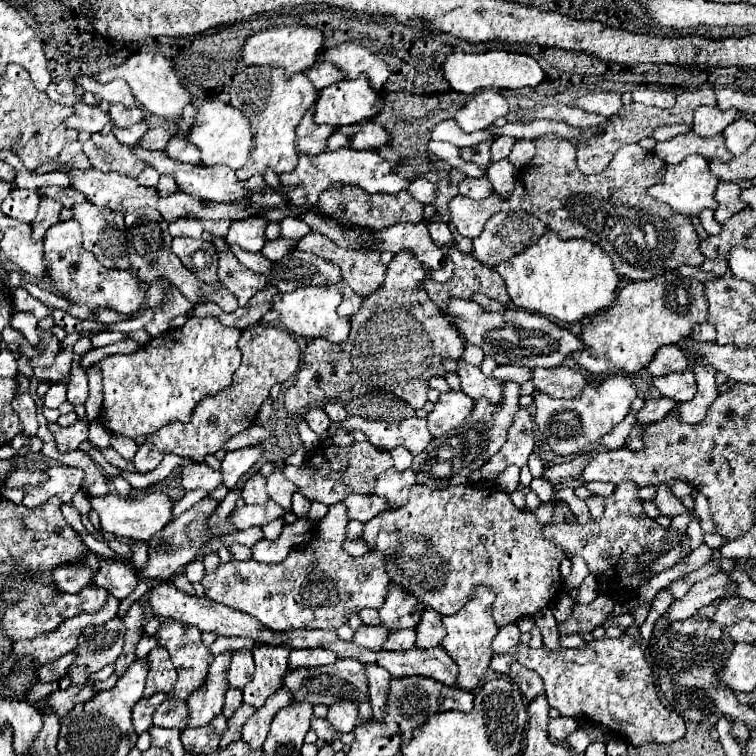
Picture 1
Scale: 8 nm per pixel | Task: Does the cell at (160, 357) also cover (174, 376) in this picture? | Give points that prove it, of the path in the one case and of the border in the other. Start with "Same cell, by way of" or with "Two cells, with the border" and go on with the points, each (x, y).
Same cell, by way of (165, 368)

